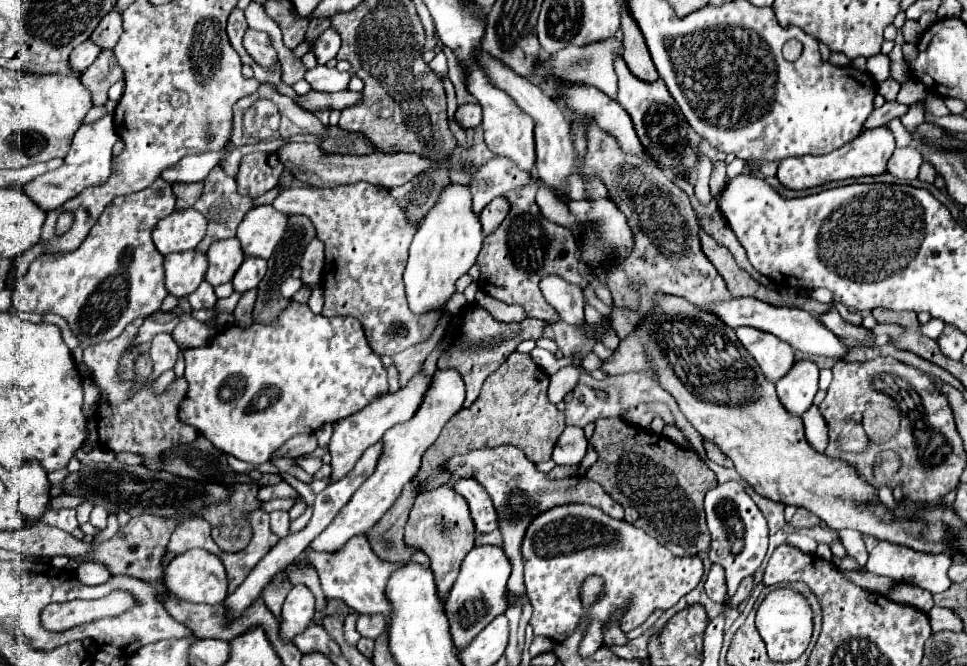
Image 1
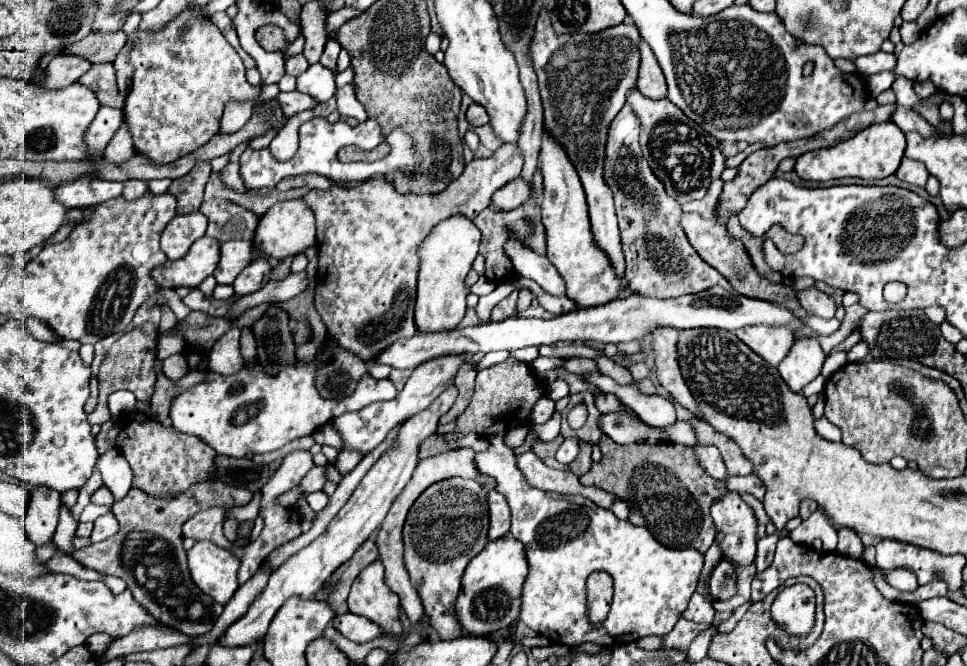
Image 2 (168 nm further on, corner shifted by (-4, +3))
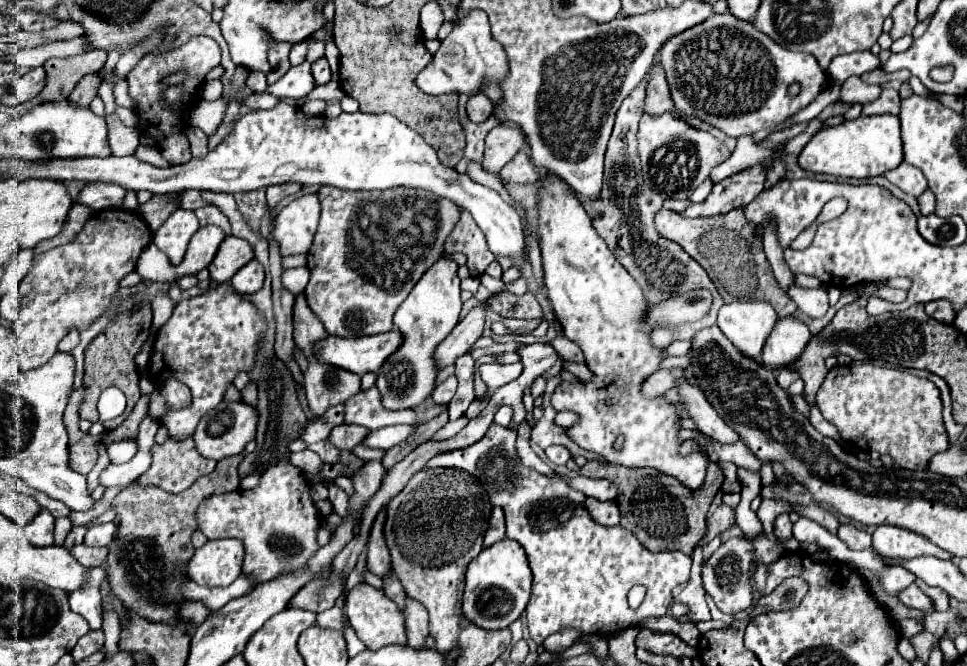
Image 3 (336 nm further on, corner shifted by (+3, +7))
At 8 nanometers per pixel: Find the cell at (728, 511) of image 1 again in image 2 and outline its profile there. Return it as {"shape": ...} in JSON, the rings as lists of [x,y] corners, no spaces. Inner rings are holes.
{"shape":[[[734,491],[712,505],[716,523],[716,541],[736,565],[746,567],[756,559],[756,517],[752,509]]]}

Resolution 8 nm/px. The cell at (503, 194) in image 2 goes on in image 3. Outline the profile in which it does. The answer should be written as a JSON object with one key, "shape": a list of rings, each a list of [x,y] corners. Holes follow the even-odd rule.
{"shape":[[[519,151],[515,155],[515,159],[509,161],[501,169],[499,177],[503,177],[503,181],[507,181],[507,185],[531,185],[531,183],[539,181],[539,175],[535,173],[529,155],[523,151]]]}

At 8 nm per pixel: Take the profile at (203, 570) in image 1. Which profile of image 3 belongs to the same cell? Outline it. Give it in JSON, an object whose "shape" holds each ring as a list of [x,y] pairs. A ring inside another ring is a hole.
{"shape":[[[237,539],[207,541],[189,559],[187,573],[197,585],[227,587],[241,575],[243,543]]]}

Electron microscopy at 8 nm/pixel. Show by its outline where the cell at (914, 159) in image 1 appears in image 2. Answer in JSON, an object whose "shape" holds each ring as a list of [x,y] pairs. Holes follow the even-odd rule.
{"shape":[[[908,157],[902,159],[898,171],[896,171],[896,177],[910,183],[910,185],[916,185],[916,187],[924,187],[926,181],[928,181],[928,173],[926,173],[926,165],[922,165],[920,161],[910,161]]]}

